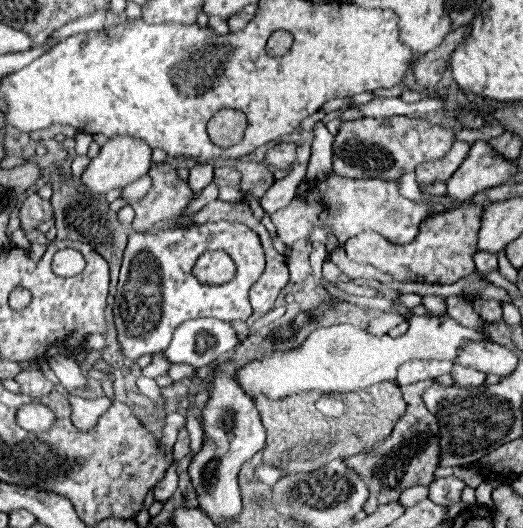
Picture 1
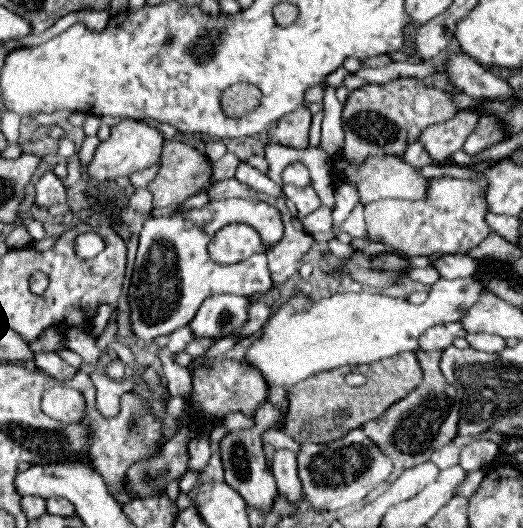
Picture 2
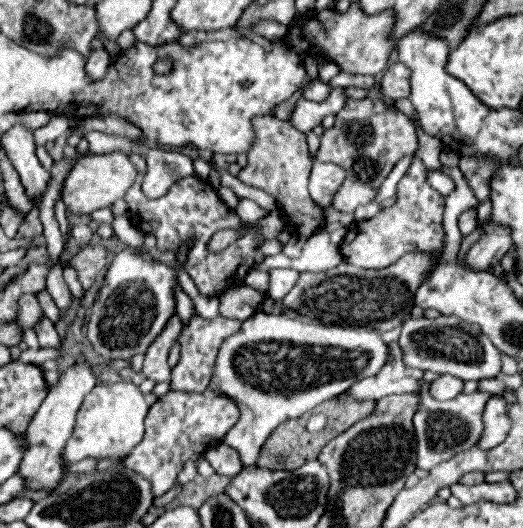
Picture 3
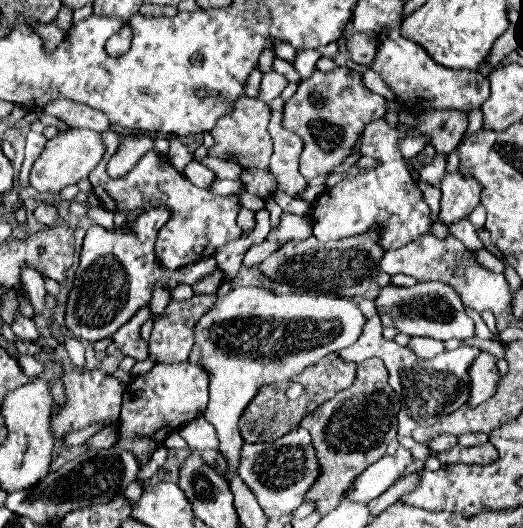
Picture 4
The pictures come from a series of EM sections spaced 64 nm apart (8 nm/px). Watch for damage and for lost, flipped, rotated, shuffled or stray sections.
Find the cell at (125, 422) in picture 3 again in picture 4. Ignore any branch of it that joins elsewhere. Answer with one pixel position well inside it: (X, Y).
(93, 396)

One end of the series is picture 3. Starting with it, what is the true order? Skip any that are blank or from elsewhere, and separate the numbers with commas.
3, 4, 2, 1

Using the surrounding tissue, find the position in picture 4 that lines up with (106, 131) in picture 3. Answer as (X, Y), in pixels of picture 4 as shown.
(67, 113)

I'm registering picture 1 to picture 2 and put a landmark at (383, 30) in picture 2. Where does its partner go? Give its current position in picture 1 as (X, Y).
(376, 61)

